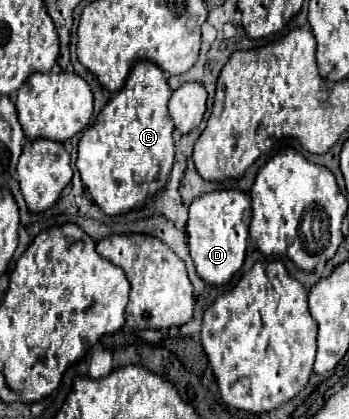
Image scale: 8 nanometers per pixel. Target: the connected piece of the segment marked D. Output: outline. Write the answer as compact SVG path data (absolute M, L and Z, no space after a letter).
M214 190L194 198L194 202L190 204L190 218L186 224L188 250L194 260L196 272L204 282L220 286L226 284L240 270L246 254L250 222L250 196L242 190Z

